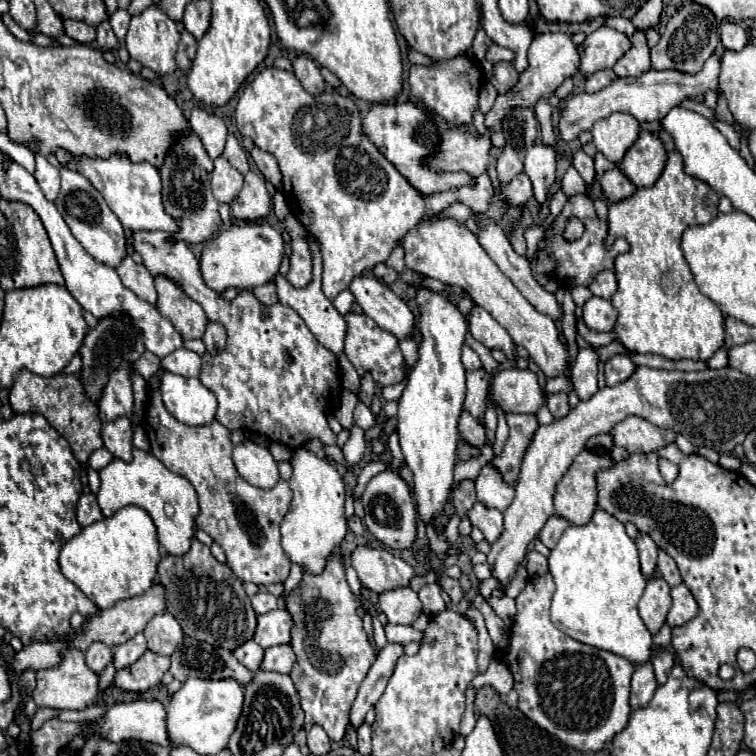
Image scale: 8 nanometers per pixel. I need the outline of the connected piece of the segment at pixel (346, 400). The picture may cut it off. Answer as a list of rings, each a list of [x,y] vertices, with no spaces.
[[[344,391],[342,397],[340,397],[340,403],[338,403],[336,411],[334,411],[336,419],[338,419],[340,425],[346,427],[346,429],[350,429],[350,427],[354,425],[354,421],[352,421],[352,411],[354,411],[354,405],[356,405],[356,403],[358,403],[358,395],[352,393],[352,391]]]

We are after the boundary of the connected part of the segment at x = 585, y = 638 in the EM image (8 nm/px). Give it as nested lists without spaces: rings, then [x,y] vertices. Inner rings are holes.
[[[596,509],[596,513],[592,515],[592,519],[586,525],[570,525],[562,533],[556,547],[550,551],[548,565],[550,565],[554,583],[556,583],[556,591],[552,597],[552,609],[550,609],[552,623],[562,633],[572,637],[574,641],[622,655],[628,661],[632,661],[634,665],[646,663],[650,659],[652,635],[648,633],[648,629],[644,627],[644,623],[638,615],[638,601],[644,593],[646,579],[640,571],[638,549],[636,549],[634,541],[626,535],[624,525],[616,517],[612,517],[610,513],[606,513],[602,509]]]

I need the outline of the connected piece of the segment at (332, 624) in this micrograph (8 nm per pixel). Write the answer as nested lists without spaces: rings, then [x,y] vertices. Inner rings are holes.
[[[338,553],[328,557],[324,573],[304,573],[300,587],[284,595],[284,607],[294,621],[290,645],[298,657],[290,677],[304,709],[304,729],[320,725],[334,743],[344,739],[350,707],[368,669],[376,661],[376,651],[370,647],[362,619],[356,613],[360,605],[360,599],[346,581],[344,559]],[[314,645],[320,649],[320,655],[314,655]]]

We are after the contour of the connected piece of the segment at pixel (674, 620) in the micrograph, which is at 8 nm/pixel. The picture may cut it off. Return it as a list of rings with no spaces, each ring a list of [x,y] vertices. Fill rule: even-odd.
[[[676,585],[672,587],[672,607],[668,611],[668,617],[666,617],[666,623],[670,627],[678,627],[678,625],[684,625],[688,623],[696,613],[698,613],[698,603],[696,599],[692,597],[692,593],[688,591],[686,585]]]

